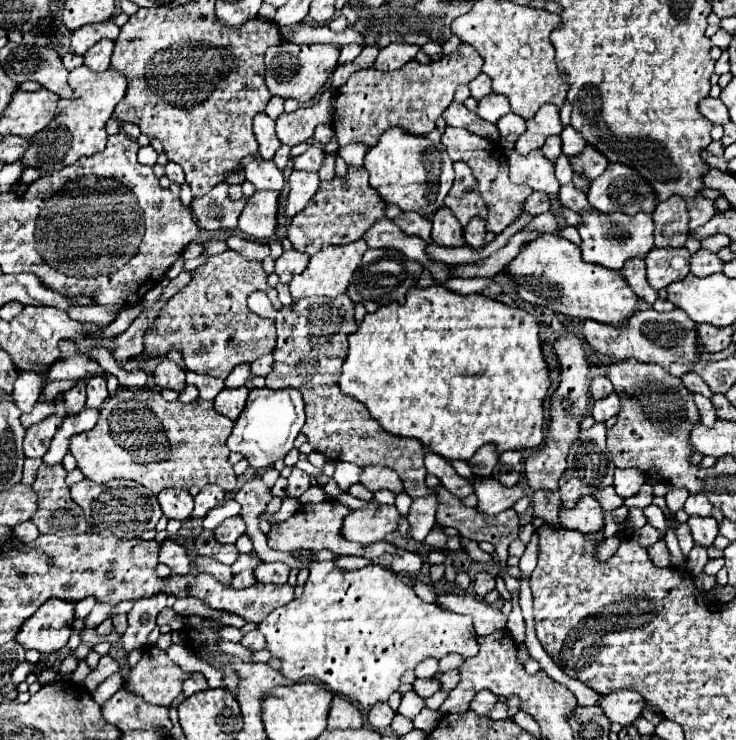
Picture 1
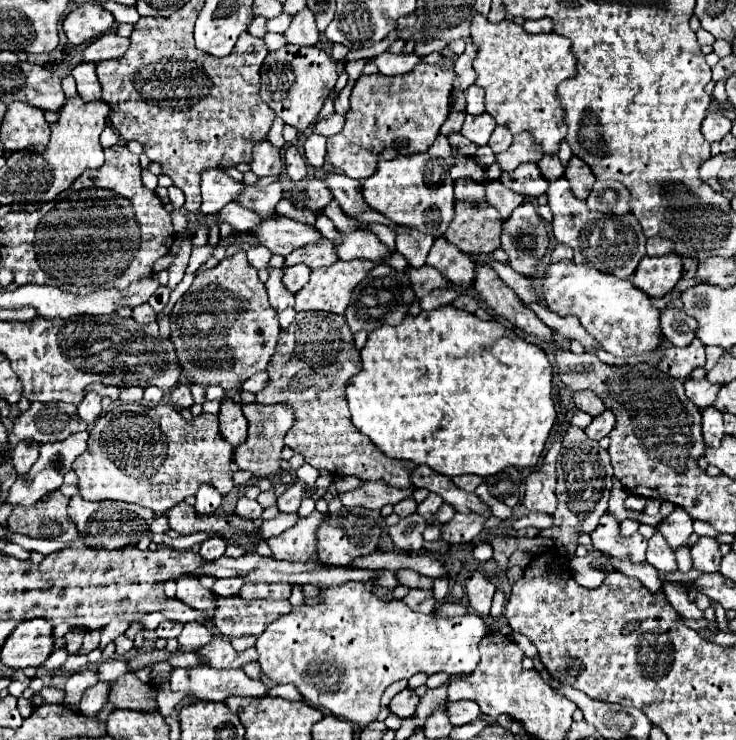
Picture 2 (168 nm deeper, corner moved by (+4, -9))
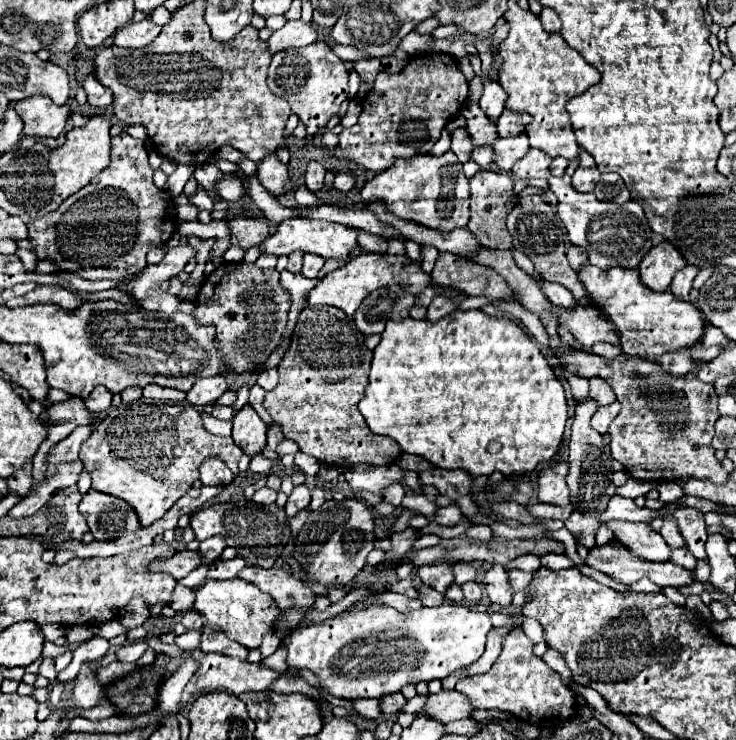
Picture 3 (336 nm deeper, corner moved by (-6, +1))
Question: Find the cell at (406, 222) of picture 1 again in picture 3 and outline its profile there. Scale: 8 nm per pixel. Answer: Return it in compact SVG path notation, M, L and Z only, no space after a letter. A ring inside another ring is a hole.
M420 246L420 252L422 252L422 268L424 268L424 272L432 272L432 268L434 268L434 262L436 262L436 256L440 254L436 248L432 248L432 246Z

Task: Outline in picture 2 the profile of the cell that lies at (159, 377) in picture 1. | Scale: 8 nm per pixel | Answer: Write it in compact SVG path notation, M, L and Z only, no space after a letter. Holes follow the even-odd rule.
M178 384L172 388L170 392L170 404L174 406L182 406L182 408L190 408L194 404L194 398L192 398L192 392L188 386L184 384Z

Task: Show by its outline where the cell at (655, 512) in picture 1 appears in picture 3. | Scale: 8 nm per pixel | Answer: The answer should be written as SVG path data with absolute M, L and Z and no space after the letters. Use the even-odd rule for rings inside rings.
M674 548L672 556L670 556L670 562L678 564L682 568L688 568L688 570L694 570L694 566L696 566L696 558L686 548Z

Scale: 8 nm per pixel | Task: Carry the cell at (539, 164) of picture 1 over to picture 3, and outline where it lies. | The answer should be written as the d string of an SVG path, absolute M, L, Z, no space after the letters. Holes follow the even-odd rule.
M530 148L530 152L522 160L518 160L518 164L512 168L512 174L524 182L534 180L534 178L548 180L552 176L550 174L550 162L552 162L552 158L548 154Z

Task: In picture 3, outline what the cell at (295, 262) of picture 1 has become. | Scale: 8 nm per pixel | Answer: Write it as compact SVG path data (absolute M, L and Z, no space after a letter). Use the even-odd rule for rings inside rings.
M304 254L304 264L302 264L302 276L306 278L316 278L318 272L324 266L324 258L322 256L314 256L314 254Z

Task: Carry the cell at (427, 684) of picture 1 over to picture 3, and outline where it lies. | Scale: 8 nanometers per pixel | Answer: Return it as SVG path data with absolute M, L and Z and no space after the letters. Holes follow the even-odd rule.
M396 692L396 694L390 694L390 696L384 696L382 700L380 700L380 706L382 706L382 712L386 712L386 714L396 714L396 712L400 712L404 706L406 706L406 698L400 694L400 692Z

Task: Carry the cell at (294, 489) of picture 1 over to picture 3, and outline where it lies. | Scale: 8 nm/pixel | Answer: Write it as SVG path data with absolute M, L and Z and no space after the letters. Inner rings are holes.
M300 484L300 486L294 486L284 510L288 516L294 516L302 508L308 508L308 504L310 504L310 488L306 484Z

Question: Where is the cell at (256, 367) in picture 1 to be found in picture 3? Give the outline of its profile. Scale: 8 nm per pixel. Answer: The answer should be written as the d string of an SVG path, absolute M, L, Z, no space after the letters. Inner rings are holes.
M276 368L264 370L264 372L258 376L258 384L260 384L264 390L272 390L272 388L278 384L278 372L276 372Z

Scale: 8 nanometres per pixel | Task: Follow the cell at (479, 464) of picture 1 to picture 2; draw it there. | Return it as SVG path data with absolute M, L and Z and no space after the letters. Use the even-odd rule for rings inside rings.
M464 474L464 476L458 476L458 478L454 478L452 482L454 482L458 488L466 490L466 492L474 492L474 490L476 490L476 486L482 482L482 478L474 478L474 476L468 476L468 474Z

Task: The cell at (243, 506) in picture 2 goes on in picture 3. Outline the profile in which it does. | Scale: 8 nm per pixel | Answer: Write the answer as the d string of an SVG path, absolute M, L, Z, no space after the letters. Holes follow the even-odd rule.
M266 486L260 488L260 490L256 490L254 496L252 496L252 502L256 502L256 504L264 504L264 506L274 504L274 500L276 500L276 492L274 492L274 490L268 490Z

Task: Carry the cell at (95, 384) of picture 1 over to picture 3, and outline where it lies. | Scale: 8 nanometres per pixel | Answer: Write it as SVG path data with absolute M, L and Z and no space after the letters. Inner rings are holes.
M96 386L94 392L84 400L84 406L90 412L102 412L102 410L106 410L106 408L112 406L112 394L104 386Z

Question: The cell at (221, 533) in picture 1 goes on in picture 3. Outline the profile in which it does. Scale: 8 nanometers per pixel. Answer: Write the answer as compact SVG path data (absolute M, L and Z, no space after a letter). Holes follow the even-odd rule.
M212 536L212 538L200 542L200 552L204 554L204 562L206 564L216 560L224 552L224 548L226 548L226 544L224 544L222 536Z

